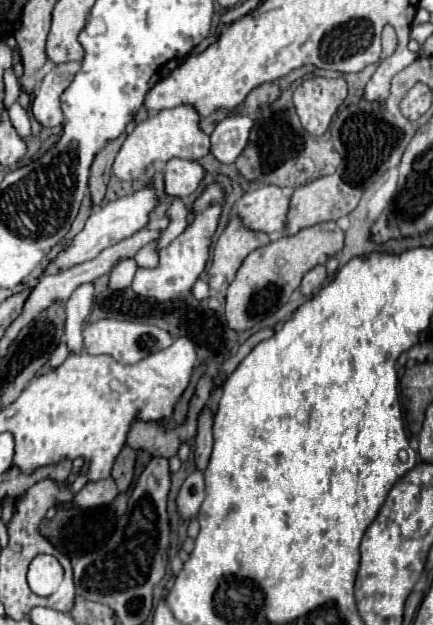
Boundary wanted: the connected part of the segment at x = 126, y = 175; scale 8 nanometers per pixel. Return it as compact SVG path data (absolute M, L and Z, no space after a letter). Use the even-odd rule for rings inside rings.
M177 106L161 110L153 116L147 116L141 124L135 126L135 130L127 136L123 142L115 164L113 174L119 180L133 182L141 178L149 164L153 162L169 162L171 158L187 158L187 160L199 160L209 154L209 136L199 130L199 114L191 106Z

